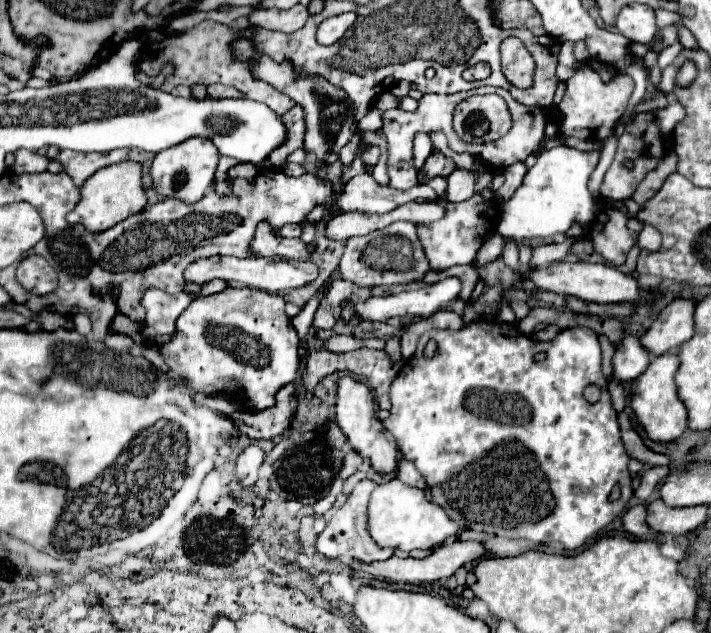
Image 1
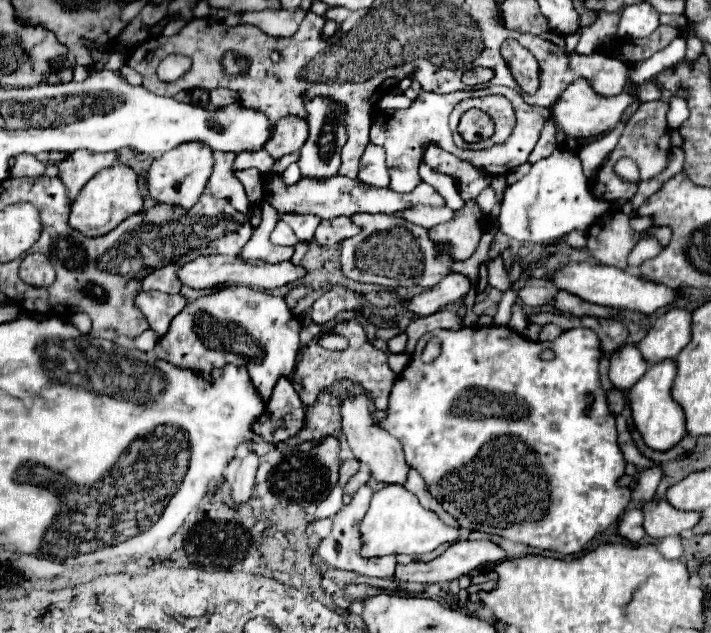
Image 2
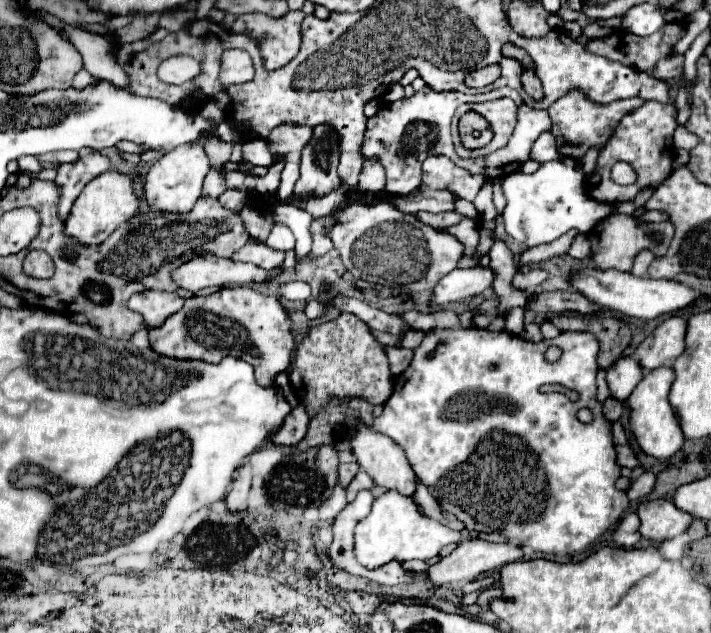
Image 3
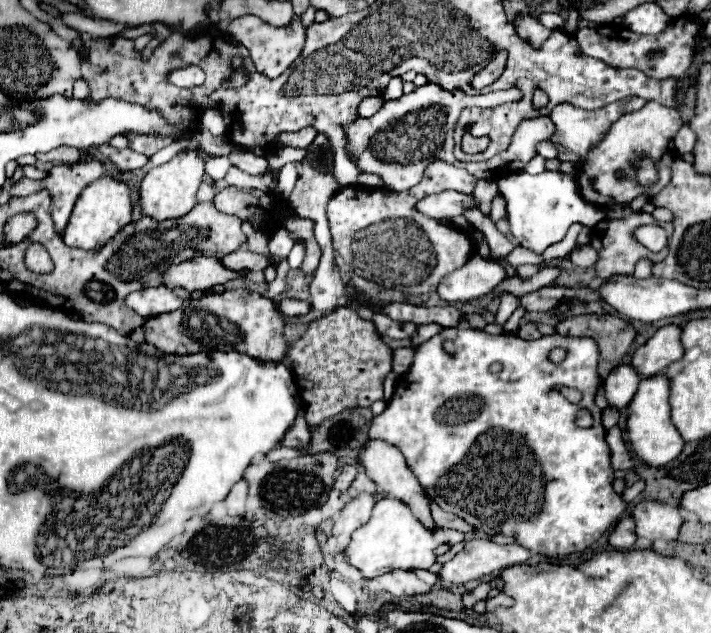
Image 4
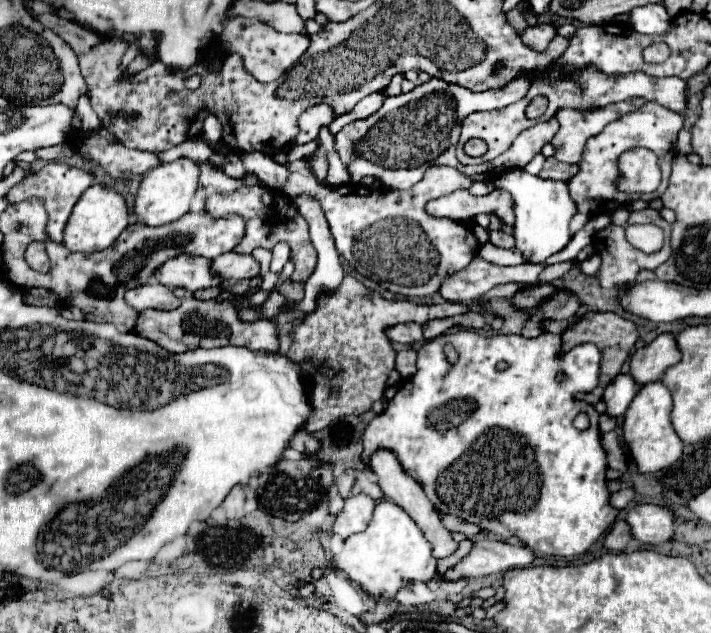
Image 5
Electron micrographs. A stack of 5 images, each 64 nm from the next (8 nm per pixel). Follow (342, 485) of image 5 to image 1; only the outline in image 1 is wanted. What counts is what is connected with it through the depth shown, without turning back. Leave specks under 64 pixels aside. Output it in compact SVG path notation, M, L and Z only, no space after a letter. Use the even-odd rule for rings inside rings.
M330 424L322 432L306 432L294 440L294 448L290 448L276 464L274 464L274 474L270 478L270 488L278 488L284 492L288 500L298 500L306 506L312 506L320 498L324 498L336 480L338 472L340 478L346 480L350 478L362 464L362 458L356 452L350 452L346 458L342 456L342 446L346 444L346 436L338 428L338 424ZM344 460L344 464L342 464ZM342 468L342 470L340 470Z

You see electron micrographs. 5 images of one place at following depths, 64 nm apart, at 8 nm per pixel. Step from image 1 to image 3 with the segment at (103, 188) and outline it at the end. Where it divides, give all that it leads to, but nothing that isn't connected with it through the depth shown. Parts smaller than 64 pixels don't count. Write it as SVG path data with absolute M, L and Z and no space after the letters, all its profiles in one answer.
M106 172L90 180L90 184L76 198L70 210L70 218L64 224L66 226L64 232L66 236L86 246L102 244L122 222L130 220L136 214L136 210L138 210L138 198L132 192L132 178L118 172Z

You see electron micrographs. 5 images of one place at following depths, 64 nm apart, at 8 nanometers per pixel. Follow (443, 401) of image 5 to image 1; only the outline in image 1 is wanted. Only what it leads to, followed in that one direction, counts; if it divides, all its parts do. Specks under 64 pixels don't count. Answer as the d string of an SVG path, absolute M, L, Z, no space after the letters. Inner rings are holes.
M480 320L480 322L472 322L472 324L464 326L462 330L430 330L426 334L422 334L414 356L408 360L408 364L404 364L404 368L396 376L396 382L390 388L392 408L390 408L390 416L382 424L396 438L404 458L414 462L418 472L424 476L426 484L432 490L434 502L438 502L446 510L446 514L454 522L460 524L460 528L488 532L488 534L506 536L506 538L518 538L518 540L522 538L522 540L530 540L532 544L560 542L566 550L576 550L582 544L586 544L586 540L592 538L598 530L608 526L618 514L622 514L622 510L626 508L626 504L632 496L632 480L630 480L630 472L628 472L630 458L626 456L626 450L622 448L618 414L612 408L606 386L608 386L608 382L602 376L600 342L598 342L598 336L594 334L594 330L562 330L554 340L538 342L538 340L532 340L532 338L520 334L518 328L514 328L512 324L502 324L502 322L490 324L490 322ZM430 338L434 338L438 342L438 354L432 360L426 360L424 346ZM538 352L546 352L548 356L544 360L536 362L534 356ZM588 384L596 384L602 388L602 396L596 404L588 404L582 396L582 392ZM616 484L620 484L620 488L622 488L620 500L608 500L608 496Z

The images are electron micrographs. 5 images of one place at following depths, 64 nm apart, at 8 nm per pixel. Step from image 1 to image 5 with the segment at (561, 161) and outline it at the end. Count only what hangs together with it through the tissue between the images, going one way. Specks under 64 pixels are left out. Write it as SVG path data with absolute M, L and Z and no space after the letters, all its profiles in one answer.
M522 168L508 170L494 180L496 188L508 190L516 204L514 222L514 248L522 252L526 264L544 264L550 256L562 252L570 242L570 218L576 214L576 204L570 200L566 182L540 180Z

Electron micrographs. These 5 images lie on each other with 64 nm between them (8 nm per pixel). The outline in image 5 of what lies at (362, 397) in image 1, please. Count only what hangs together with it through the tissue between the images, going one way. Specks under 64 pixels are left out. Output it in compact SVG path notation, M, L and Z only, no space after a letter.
M380 450L372 456L372 470L374 470L374 476L376 476L376 482L378 486L382 488L382 492L386 494L386 498L390 502L396 502L398 506L402 506L406 510L406 514L410 514L410 518L420 526L424 538L430 540L432 544L432 556L434 558L446 558L450 556L452 552L456 552L458 548L458 542L452 540L452 532L446 530L438 518L438 512L434 508L434 504L428 502L422 486L418 486L418 482L410 480L410 476L406 476L398 464L398 458L392 454L392 452L386 452L386 450Z

